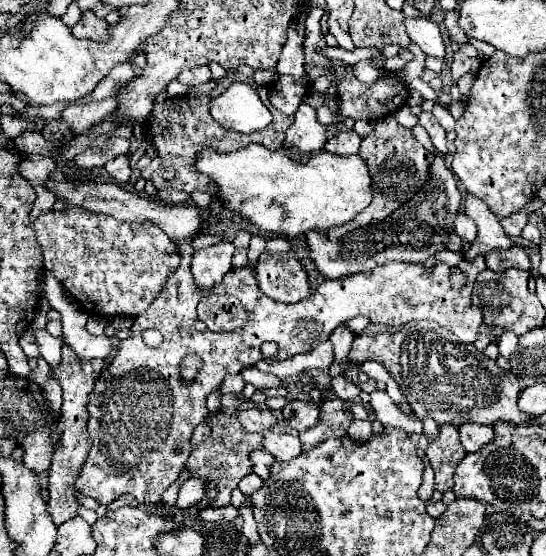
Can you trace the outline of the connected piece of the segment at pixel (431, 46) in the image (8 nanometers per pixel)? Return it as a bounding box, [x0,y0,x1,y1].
[404,18,444,58]

